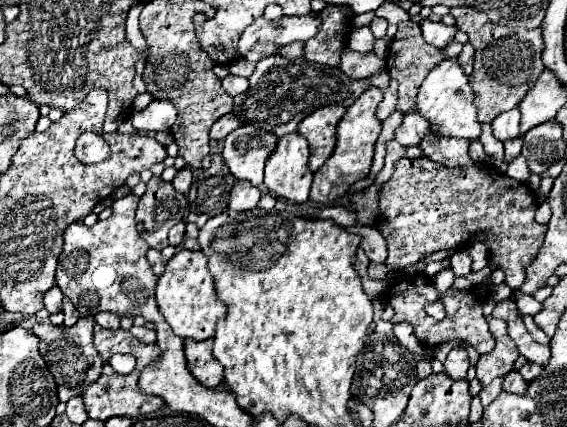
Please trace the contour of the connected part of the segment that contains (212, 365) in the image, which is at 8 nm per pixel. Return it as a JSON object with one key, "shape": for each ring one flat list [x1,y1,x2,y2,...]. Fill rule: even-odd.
{"shape":[[184,339,184,351,192,375,206,387,218,387,222,381,222,367,212,355,212,339]]}

